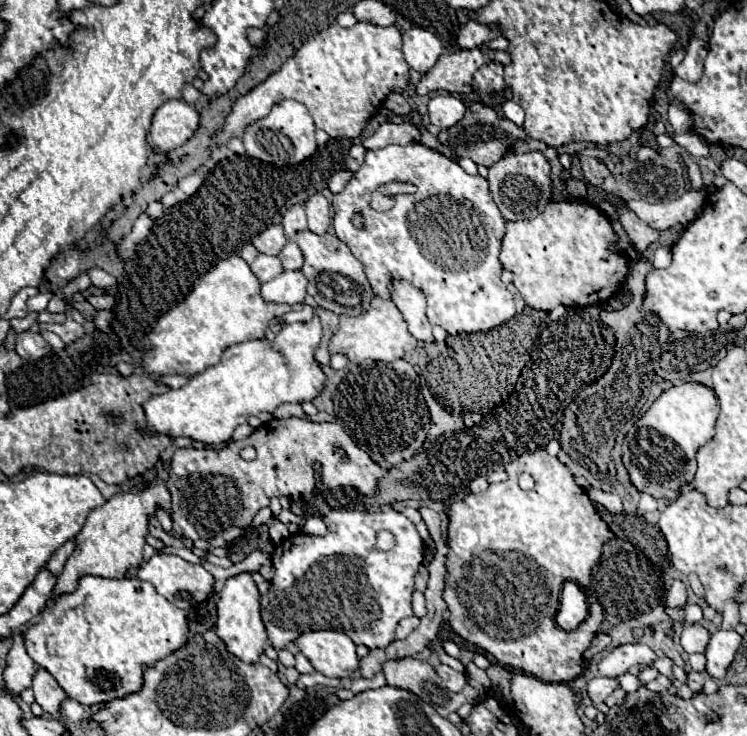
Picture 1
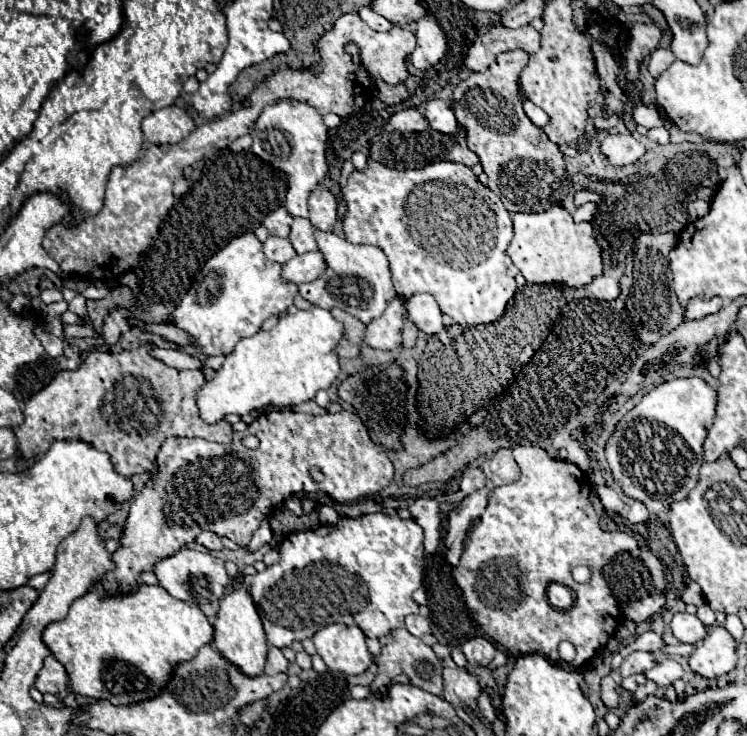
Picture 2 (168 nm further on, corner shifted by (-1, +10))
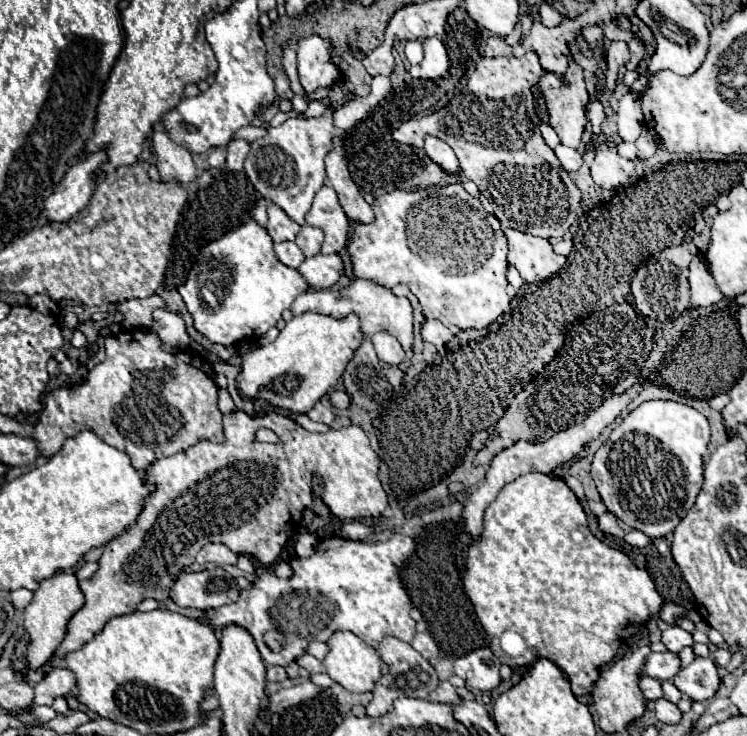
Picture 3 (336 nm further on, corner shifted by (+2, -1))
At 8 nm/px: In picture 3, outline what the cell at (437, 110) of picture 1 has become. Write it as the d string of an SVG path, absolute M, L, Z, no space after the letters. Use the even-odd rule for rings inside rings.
M425 142L425 154L447 174L461 176L461 168L455 152L445 142Z

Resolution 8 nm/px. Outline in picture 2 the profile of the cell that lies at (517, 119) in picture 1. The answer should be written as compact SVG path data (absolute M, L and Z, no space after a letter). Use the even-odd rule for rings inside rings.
M524 99L524 101L522 101L522 105L524 105L524 113L528 115L528 119L530 119L534 125L542 127L542 125L546 125L546 123L548 123L548 115L546 115L540 107L536 107L532 101Z

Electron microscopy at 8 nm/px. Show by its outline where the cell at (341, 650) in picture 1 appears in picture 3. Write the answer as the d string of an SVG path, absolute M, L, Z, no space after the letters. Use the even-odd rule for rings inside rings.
M337 632L327 644L327 674L349 692L371 692L381 678L379 654L351 632Z

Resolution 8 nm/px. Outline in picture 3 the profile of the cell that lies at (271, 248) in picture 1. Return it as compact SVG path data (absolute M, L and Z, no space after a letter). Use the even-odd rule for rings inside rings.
M269 204L267 208L269 212L269 222L267 222L267 230L273 238L273 242L285 242L285 240L295 240L295 236L299 234L301 226L297 222L293 222L277 204Z

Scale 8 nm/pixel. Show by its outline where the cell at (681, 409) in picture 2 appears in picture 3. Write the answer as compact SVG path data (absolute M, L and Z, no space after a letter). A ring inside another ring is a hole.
M671 400L643 402L623 418L623 422L595 452L591 476L603 504L615 518L625 522L629 528L641 530L649 538L671 538L673 530L681 522L681 510L689 512L693 508L695 498L703 486L703 454L707 452L707 444L709 422L701 412Z

